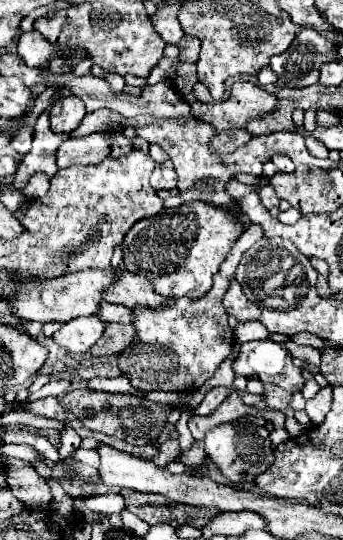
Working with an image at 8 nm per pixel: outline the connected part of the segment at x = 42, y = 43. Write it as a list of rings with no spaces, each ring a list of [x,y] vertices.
[[[38,31],[20,33],[16,51],[30,67],[46,67],[56,55],[56,47],[52,47],[52,43],[48,43]]]

